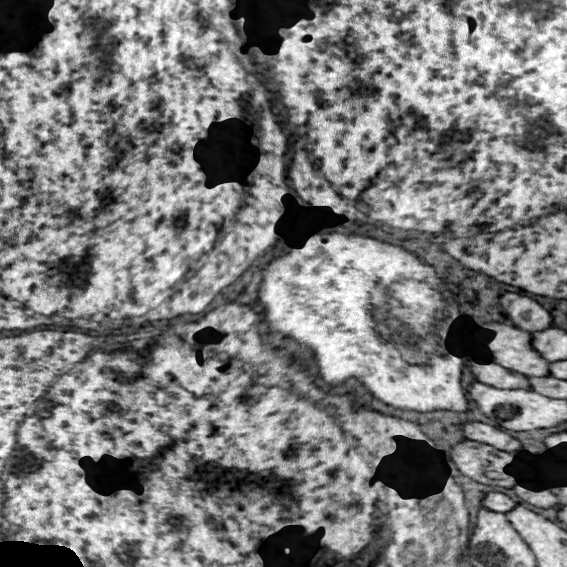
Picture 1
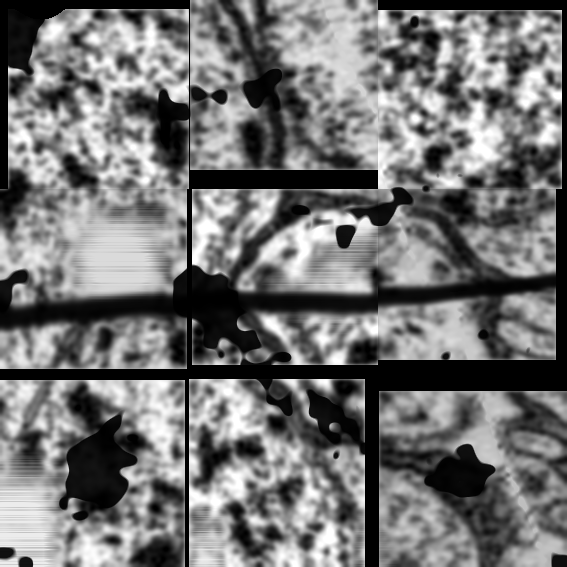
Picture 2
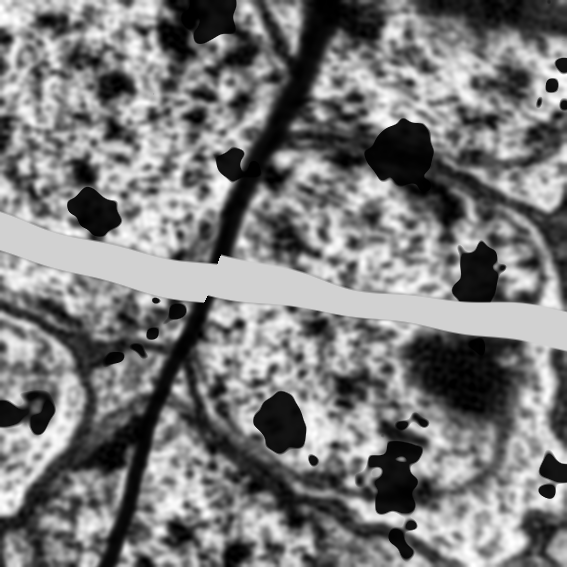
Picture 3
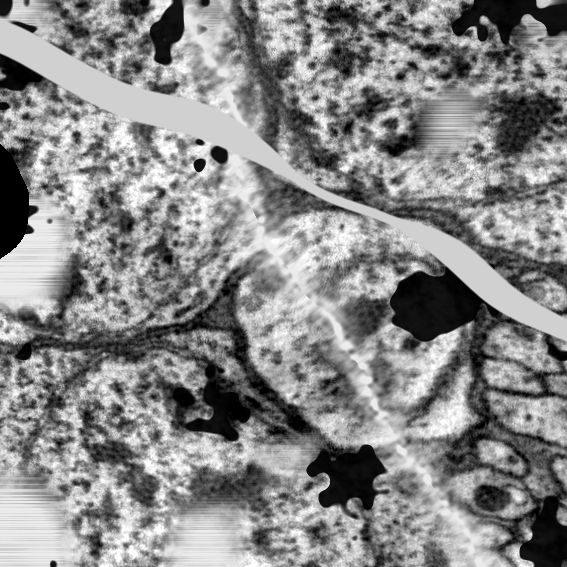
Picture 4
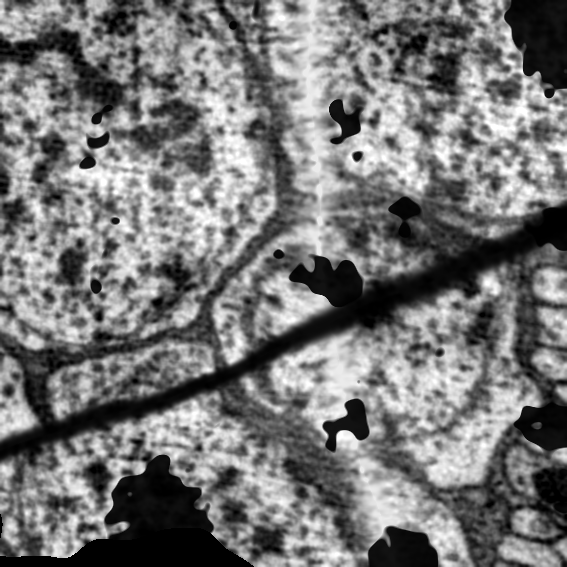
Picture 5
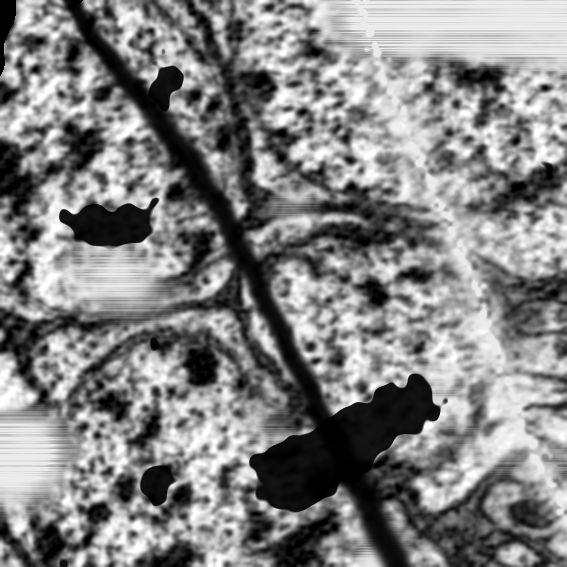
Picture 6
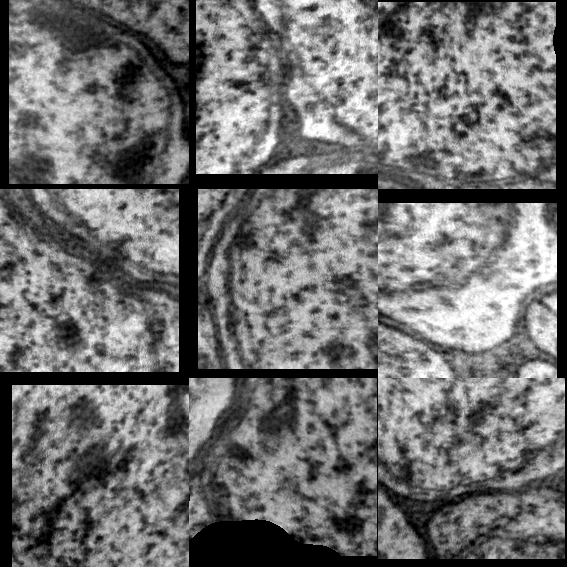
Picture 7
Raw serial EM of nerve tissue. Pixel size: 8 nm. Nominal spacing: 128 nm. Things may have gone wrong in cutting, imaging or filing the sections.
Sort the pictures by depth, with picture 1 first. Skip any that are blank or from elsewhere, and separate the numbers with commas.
1, 4, 2, 6, 5, 7, 3

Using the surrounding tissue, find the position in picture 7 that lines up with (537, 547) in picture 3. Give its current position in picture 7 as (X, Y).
(539, 338)

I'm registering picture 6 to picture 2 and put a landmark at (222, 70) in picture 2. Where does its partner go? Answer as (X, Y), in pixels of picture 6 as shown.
(190, 80)

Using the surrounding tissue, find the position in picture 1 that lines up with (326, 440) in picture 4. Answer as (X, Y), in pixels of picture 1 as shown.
(341, 408)

